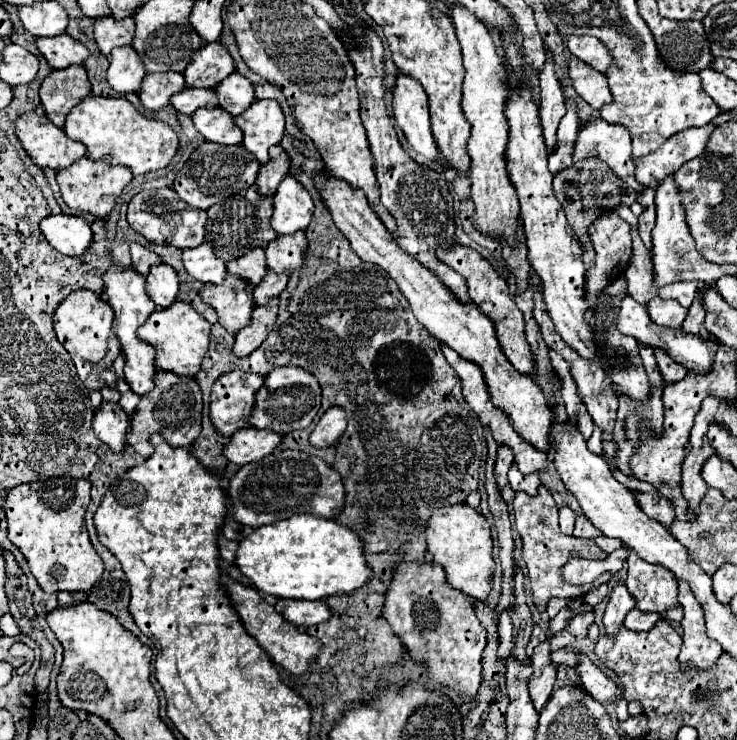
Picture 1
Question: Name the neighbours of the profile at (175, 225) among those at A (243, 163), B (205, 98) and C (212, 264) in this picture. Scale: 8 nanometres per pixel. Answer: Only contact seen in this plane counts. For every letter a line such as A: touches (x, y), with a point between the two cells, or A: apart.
A: touches (185, 201)
B: apart
C: touches (192, 247)

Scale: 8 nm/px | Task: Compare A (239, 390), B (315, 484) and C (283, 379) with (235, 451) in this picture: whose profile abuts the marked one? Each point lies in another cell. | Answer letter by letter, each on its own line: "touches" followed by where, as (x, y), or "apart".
A: touches (240, 429)
B: touches (261, 458)
C: touches (267, 429)

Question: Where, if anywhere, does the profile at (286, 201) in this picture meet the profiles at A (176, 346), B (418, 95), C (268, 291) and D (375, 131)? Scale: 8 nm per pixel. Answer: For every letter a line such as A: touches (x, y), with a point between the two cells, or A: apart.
A: apart
B: apart
C: apart
D: apart

